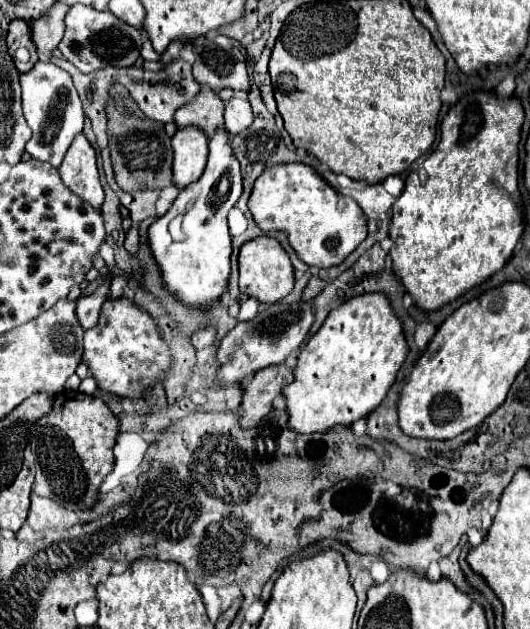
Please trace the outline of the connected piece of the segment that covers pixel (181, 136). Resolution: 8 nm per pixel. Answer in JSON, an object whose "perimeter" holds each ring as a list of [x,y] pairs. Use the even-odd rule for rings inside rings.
{"perimeter":[[[196,127],[178,129],[172,137],[172,149],[172,181],[178,189],[184,189],[198,181],[204,171],[204,163],[208,159],[208,139]]]}

